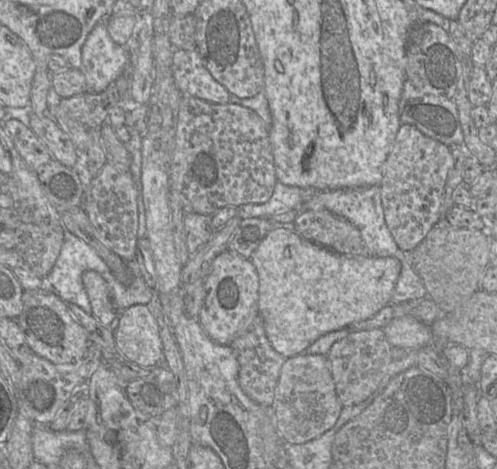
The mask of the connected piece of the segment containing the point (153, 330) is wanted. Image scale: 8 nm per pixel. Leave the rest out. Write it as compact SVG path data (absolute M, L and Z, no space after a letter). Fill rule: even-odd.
M133 305L118 315L114 340L119 352L143 368L160 364L163 348L156 319L146 305Z

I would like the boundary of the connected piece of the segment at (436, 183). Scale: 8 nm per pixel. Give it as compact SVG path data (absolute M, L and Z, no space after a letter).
M400 125L383 167L380 189L385 222L403 251L412 251L441 220L444 188L452 164L448 146L425 136L413 125Z

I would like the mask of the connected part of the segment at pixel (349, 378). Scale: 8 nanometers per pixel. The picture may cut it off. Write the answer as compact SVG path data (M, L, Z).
M381 328L352 332L332 345L326 357L343 407L359 404L377 389L393 361L391 349L392 345Z

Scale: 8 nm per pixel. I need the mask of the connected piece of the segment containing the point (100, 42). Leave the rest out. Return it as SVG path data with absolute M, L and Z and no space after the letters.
M106 20L100 21L89 33L82 47L82 71L86 78L86 91L100 93L116 80L126 69L128 51L110 36Z

